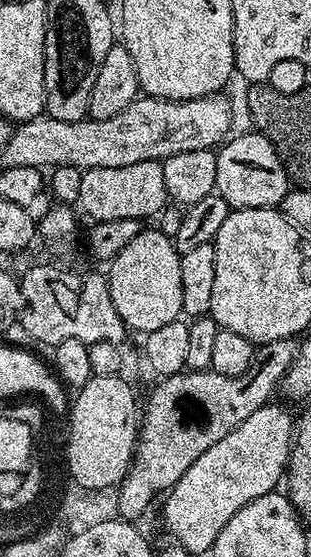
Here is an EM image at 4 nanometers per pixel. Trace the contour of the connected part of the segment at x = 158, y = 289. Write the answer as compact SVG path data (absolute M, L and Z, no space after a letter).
M147 227L116 258L109 261L108 279L112 303L116 305L116 314L126 323L131 333L145 334L165 326L167 322L179 319L183 315L182 290L180 282L180 262L178 247L173 239L158 231L157 227Z

